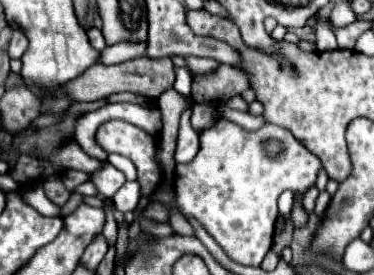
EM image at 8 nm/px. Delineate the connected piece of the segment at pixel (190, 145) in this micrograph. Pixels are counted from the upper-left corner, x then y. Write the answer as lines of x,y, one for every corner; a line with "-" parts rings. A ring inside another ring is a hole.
191,109
181,115
181,125
179,125
179,139
177,139
177,149
175,149
175,161
177,163
187,163
195,157
199,149
199,135
191,129
189,125
189,115

